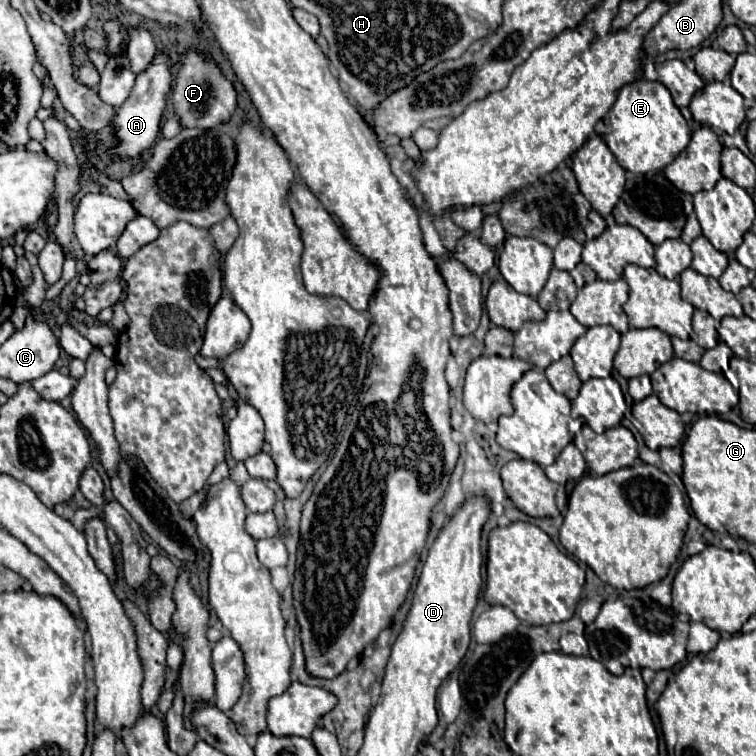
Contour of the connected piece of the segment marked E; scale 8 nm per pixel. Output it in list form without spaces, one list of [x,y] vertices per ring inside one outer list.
[[[641,80],[635,84],[625,84],[609,110],[611,132],[605,142],[621,168],[633,174],[659,172],[669,166],[679,152],[683,152],[691,140],[689,126],[681,116],[679,108],[673,104],[669,90],[661,82]]]

